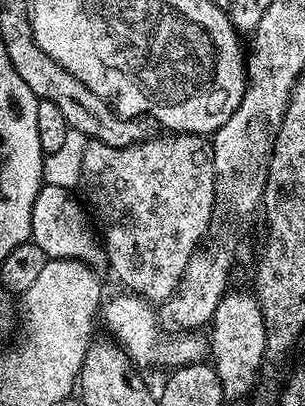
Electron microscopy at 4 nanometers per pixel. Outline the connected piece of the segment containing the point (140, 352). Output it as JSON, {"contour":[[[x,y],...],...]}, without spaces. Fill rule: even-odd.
{"contour":[[[119,293],[106,300],[101,307],[101,323],[115,334],[114,342],[119,344],[130,357],[135,367],[155,367],[160,363],[166,369],[184,367],[190,363],[202,363],[208,354],[209,347],[204,336],[199,333],[175,333],[167,340],[161,326],[156,308],[146,299],[130,293]]]}

